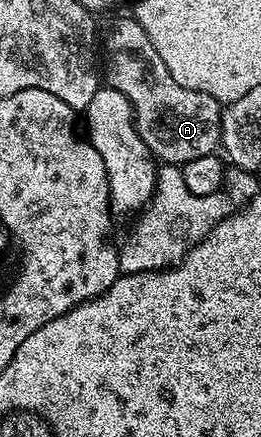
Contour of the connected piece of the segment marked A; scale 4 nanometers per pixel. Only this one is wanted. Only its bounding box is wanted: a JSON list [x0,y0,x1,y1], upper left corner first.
[101,16,222,166]

